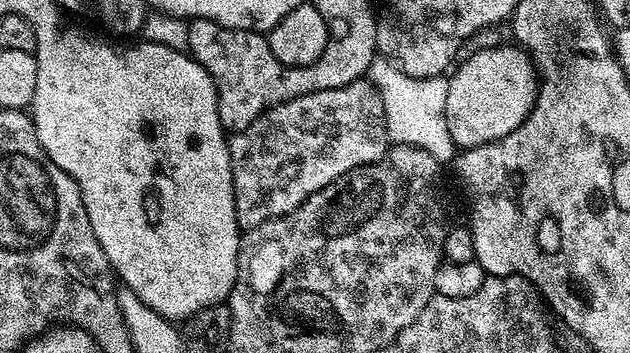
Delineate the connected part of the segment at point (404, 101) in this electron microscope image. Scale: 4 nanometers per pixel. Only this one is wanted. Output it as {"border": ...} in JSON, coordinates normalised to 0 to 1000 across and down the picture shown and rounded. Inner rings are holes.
{"border":[[[600,167],[584,198],[586,227],[606,272],[617,397],[633,411],[667,416],[698,462],[714,453],[719,459],[724,445],[724,414],[708,346],[710,221],[702,212],[656,218],[643,207],[630,181],[619,173],[617,178]]]}

